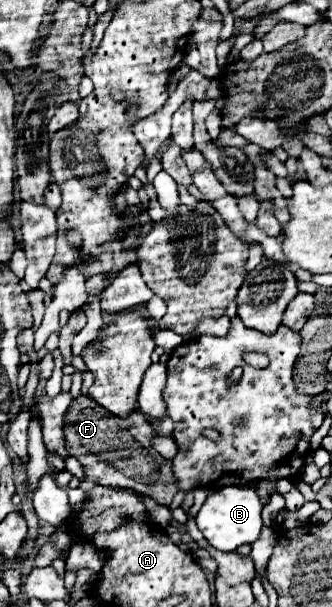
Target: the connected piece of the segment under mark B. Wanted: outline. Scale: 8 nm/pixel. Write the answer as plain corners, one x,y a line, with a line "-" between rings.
231,485
231,487
219,487
211,489
205,503
201,505
195,523
205,535
205,539
219,551
235,551
243,543
253,543
263,527
261,521
261,501
251,487

